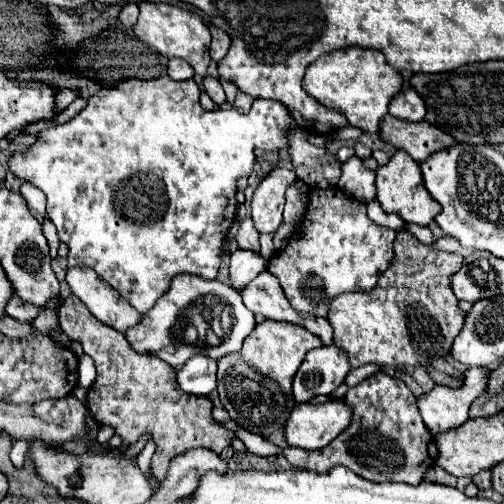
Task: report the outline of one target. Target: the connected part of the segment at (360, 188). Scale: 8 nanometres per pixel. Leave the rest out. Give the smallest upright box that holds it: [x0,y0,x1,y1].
[337,156,376,202]

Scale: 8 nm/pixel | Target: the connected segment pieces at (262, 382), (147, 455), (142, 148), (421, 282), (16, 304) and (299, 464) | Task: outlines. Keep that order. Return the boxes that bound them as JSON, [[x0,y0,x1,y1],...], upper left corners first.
[[218,320,322,434],[137,441,159,494],[10,76,292,314],[326,230,464,368],[6,296,42,322],[284,372,436,484]]

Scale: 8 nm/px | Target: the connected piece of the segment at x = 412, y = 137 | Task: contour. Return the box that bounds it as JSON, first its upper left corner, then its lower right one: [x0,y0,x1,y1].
[380,114,458,164]

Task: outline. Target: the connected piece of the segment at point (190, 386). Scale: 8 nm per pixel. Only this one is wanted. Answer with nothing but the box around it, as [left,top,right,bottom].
[176,356,216,396]

